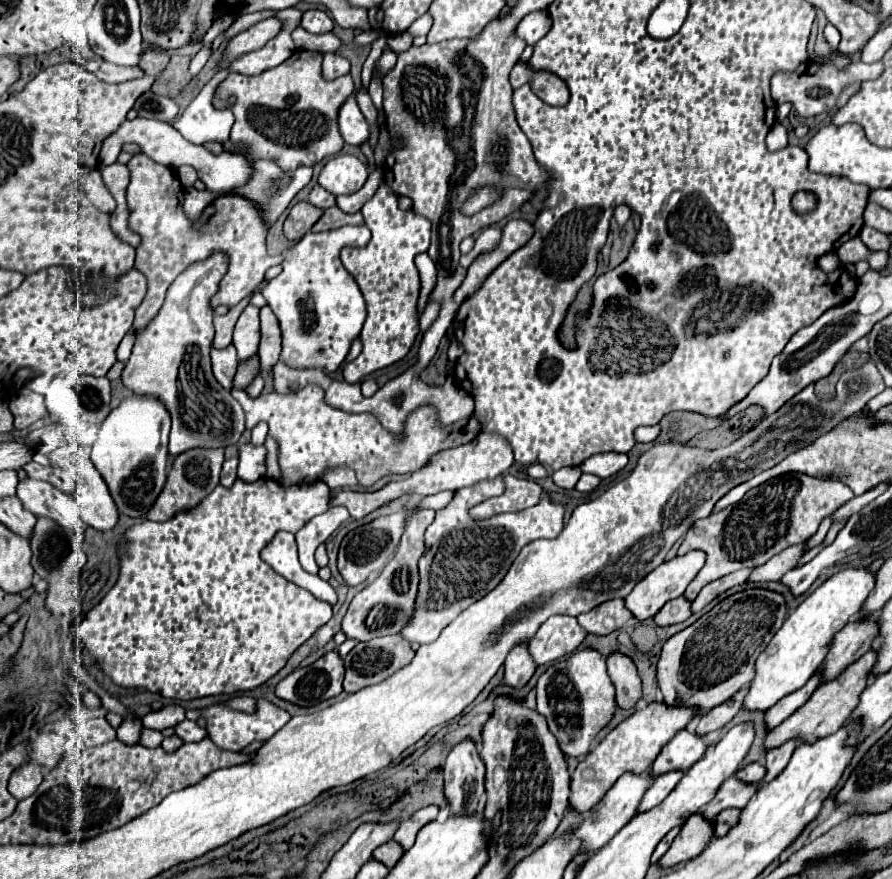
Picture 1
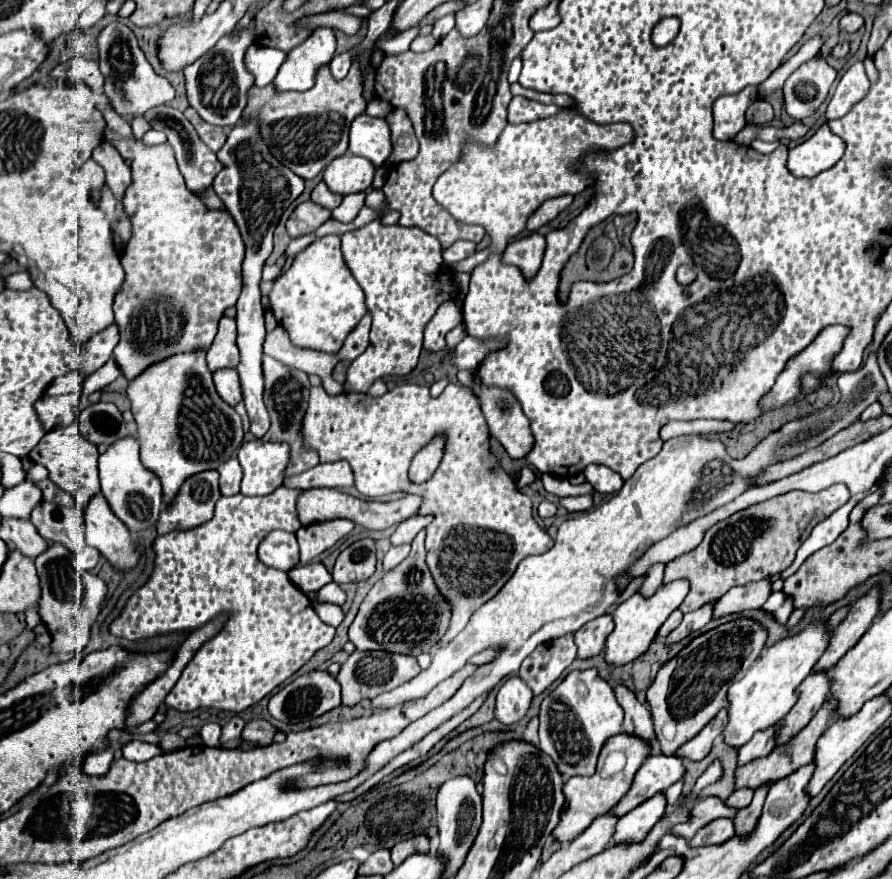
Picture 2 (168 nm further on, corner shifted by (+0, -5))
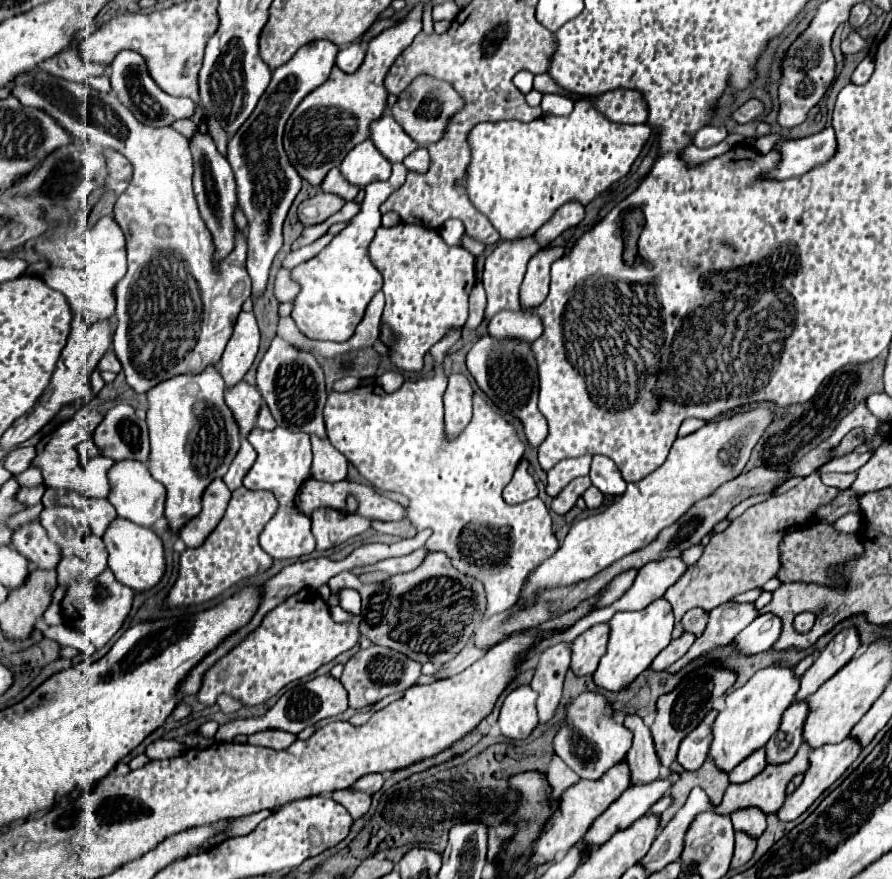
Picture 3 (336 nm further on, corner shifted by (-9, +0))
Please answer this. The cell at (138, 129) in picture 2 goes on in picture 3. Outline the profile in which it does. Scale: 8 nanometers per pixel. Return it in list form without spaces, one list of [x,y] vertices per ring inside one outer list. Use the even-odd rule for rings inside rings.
[[[191,119],[177,120],[171,125],[171,127],[183,134],[188,140],[192,137],[192,134],[197,129],[197,125],[194,124]]]

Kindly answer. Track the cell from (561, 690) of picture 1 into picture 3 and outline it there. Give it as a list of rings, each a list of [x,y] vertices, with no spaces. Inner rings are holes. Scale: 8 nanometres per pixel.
[[[584,692],[566,704],[566,720],[560,724],[554,736],[554,752],[580,778],[596,780],[628,754],[630,742],[632,730],[614,720],[612,702],[598,692]]]

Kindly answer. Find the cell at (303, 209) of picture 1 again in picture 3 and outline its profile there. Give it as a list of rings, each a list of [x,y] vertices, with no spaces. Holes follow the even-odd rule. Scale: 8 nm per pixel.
[[[318,192],[314,198],[304,200],[298,206],[298,218],[304,226],[314,226],[314,224],[324,222],[332,214],[336,214],[342,206],[344,206],[344,200],[340,196]]]

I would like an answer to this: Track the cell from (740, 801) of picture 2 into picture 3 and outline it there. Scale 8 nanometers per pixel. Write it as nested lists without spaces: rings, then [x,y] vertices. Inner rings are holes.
[[[742,808],[740,812],[732,812],[732,824],[736,830],[758,838],[766,828],[766,816],[758,808]]]

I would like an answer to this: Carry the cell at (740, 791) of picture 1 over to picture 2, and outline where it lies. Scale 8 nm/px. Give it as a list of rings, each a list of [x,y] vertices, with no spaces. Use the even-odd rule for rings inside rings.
[[[707,797],[707,799],[699,799],[695,801],[695,805],[689,811],[689,819],[685,823],[679,823],[671,829],[671,835],[675,837],[683,837],[683,839],[691,839],[699,827],[719,819],[719,817],[729,817],[733,819],[737,813],[737,809],[727,809],[727,805],[717,799],[717,797]]]

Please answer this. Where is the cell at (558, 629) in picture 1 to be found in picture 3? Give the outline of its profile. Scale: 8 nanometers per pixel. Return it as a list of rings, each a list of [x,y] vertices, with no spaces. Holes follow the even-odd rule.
[[[568,642],[550,646],[546,652],[540,654],[540,660],[534,668],[534,678],[530,682],[532,690],[538,692],[540,722],[550,720],[560,702],[564,676],[570,670],[570,658],[572,658],[572,644]]]

